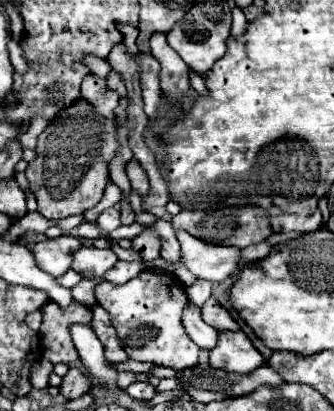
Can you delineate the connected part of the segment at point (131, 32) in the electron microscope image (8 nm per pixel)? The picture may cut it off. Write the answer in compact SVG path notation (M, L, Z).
M116 22L115 24L116 24L117 28L121 32L123 32L125 37L127 37L125 43L128 47L128 52L132 53L132 54L138 53L139 51L136 46L136 39L139 35L138 29L129 24L124 24L124 23L120 23L120 22Z

